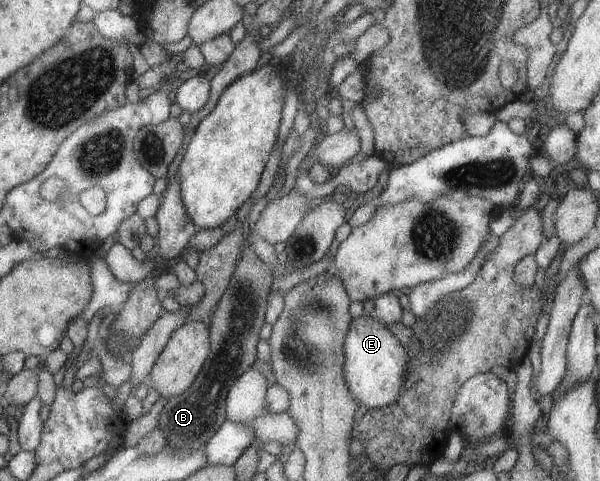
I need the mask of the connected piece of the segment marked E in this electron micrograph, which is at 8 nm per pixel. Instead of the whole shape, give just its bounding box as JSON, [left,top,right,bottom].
[342,313,406,408]

